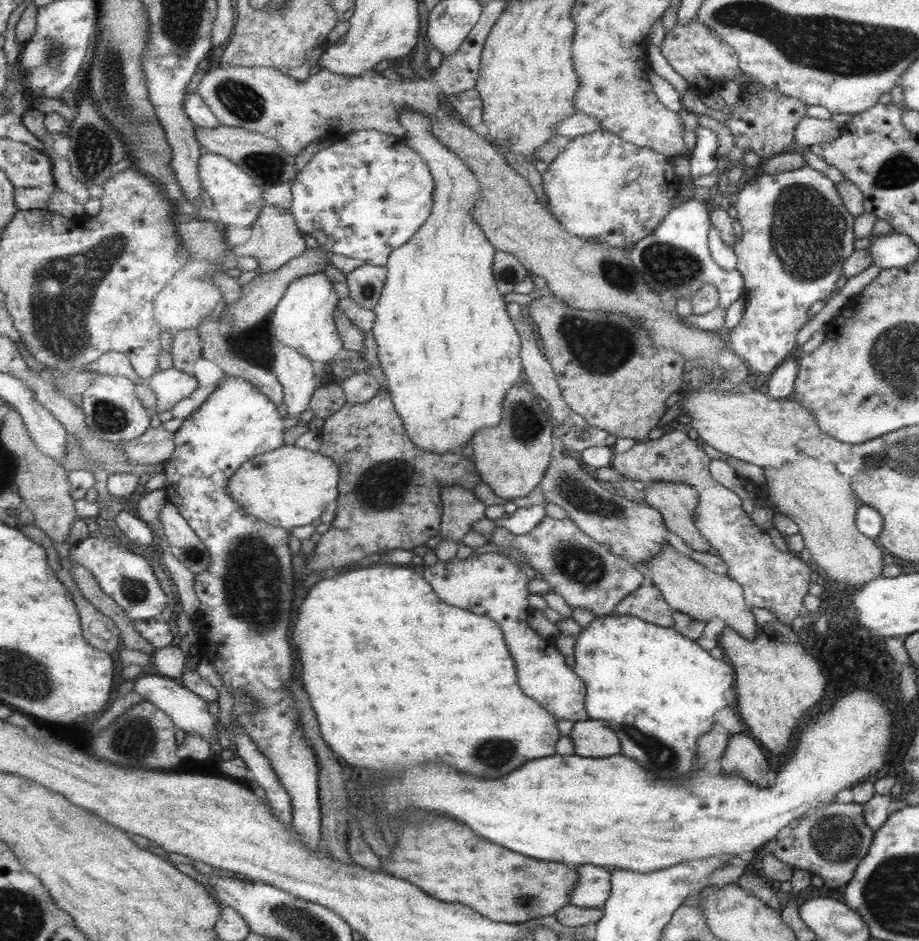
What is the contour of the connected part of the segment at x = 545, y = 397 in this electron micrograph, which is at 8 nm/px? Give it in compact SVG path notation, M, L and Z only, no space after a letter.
M506 303L506 311L510 315L510 320L514 321L515 328L518 329L519 336L522 337L522 366L525 381L532 388L535 396L539 396L547 405L551 416L558 424L562 424L566 417L565 411L569 410L562 394L559 393L558 382L554 379L554 371L550 362L541 355L541 350L535 342L535 336L528 322L526 314L527 306L517 303Z

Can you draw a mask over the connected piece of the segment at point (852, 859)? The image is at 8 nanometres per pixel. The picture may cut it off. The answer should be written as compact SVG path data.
M831 803L811 810L801 820L778 837L769 847L779 862L794 869L818 876L831 888L841 888L854 876L874 840L871 830L862 817L862 806L855 803Z

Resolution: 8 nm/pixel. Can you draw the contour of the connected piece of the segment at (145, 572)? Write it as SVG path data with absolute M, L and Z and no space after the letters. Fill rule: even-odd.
M94 534L71 546L68 557L74 564L87 567L98 580L102 591L109 594L133 621L158 619L167 610L167 594L147 558L127 551L117 541Z

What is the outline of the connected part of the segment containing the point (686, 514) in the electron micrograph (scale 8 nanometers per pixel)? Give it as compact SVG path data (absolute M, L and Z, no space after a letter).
M649 481L643 489L644 504L658 509L666 530L677 534L693 551L712 552L710 543L701 535L693 521L698 504L698 491L691 485L673 481Z

